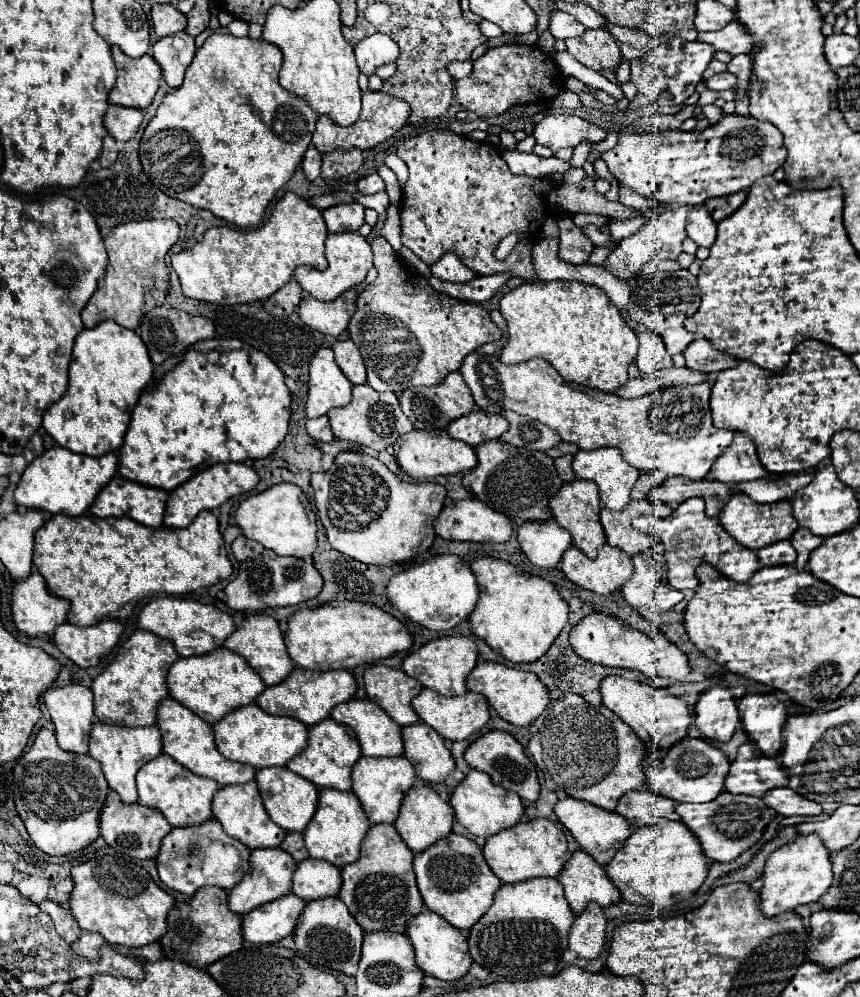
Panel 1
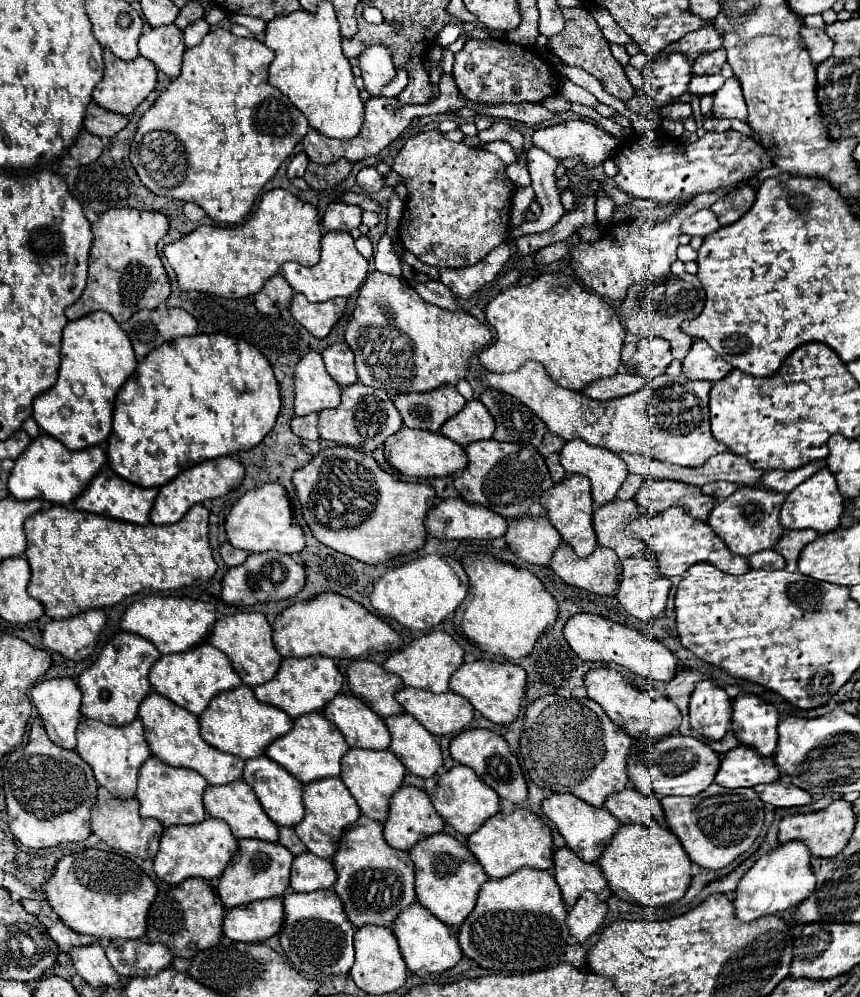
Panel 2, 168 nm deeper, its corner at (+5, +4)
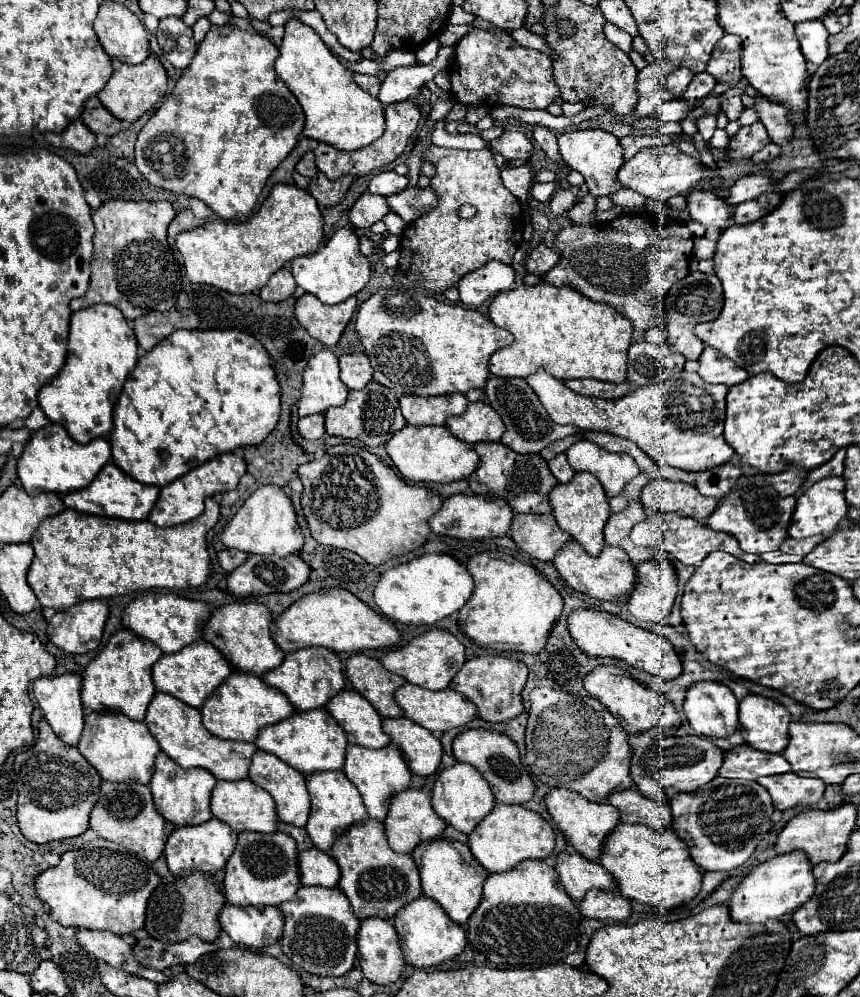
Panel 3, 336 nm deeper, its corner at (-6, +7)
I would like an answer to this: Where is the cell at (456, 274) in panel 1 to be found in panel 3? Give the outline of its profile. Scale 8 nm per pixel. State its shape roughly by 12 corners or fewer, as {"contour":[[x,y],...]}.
{"contour":[[492,260],[458,282],[460,300],[480,306],[510,290],[514,268]]}

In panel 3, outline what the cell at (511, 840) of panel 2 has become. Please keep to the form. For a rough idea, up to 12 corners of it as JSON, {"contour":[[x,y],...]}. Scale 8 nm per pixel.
{"contour":[[496,804],[468,834],[490,872],[548,858],[554,832],[536,812]]}

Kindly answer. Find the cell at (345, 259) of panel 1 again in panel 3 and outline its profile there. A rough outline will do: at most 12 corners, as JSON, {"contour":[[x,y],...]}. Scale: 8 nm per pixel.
{"contour":[[350,228],[292,260],[296,284],[340,304],[370,280]]}

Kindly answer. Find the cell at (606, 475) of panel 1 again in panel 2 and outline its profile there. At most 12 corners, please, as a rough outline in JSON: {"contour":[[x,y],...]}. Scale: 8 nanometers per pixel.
{"contour":[[581,439],[559,455],[567,473],[589,477],[599,507],[629,475],[617,453]]}

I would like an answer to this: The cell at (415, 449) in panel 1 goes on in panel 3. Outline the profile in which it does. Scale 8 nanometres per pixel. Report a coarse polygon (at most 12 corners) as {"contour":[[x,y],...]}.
{"contour":[[406,424],[386,452],[412,482],[468,478],[480,458],[446,426]]}

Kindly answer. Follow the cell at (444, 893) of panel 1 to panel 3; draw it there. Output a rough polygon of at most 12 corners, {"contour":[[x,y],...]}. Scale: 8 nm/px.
{"contour":[[438,838],[412,858],[424,896],[456,924],[482,900],[488,872],[468,846]]}

